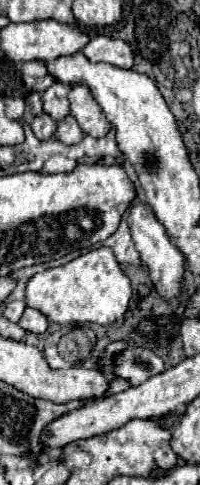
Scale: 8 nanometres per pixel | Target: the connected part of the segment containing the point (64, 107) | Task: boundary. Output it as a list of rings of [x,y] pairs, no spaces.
[[[56,81],[50,89],[44,91],[42,101],[44,101],[44,111],[54,119],[62,121],[66,115],[70,115],[70,101],[68,101],[68,91],[70,87]]]

